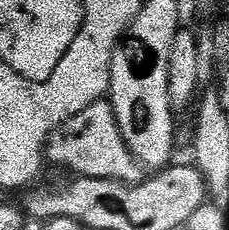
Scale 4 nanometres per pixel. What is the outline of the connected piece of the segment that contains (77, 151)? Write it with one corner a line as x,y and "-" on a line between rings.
108,99
87,106
87,110
79,110
75,118
56,128
49,136
47,160
61,168
69,167
78,177
139,184
147,176
147,168
135,158
135,154
131,154
117,125
112,103

